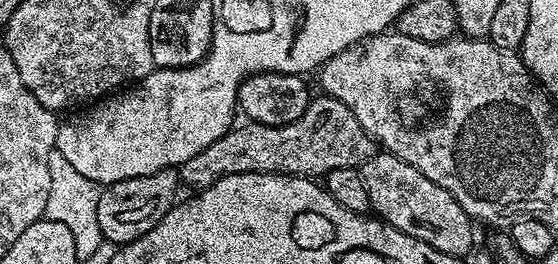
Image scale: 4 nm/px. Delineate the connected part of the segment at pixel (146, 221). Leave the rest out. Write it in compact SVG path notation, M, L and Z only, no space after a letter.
M176 169L151 172L151 176L135 176L131 180L119 180L104 187L99 196L99 228L106 243L133 242L143 232L151 232L163 216L178 201L179 174Z

